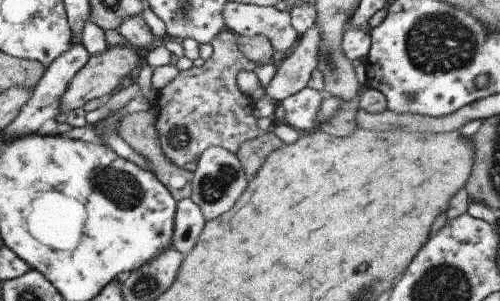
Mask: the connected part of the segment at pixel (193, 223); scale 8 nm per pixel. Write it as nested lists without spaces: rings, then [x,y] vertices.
[[[187,198],[178,203],[178,221],[175,227],[174,249],[181,253],[191,253],[197,245],[208,220],[205,218],[201,207]]]

